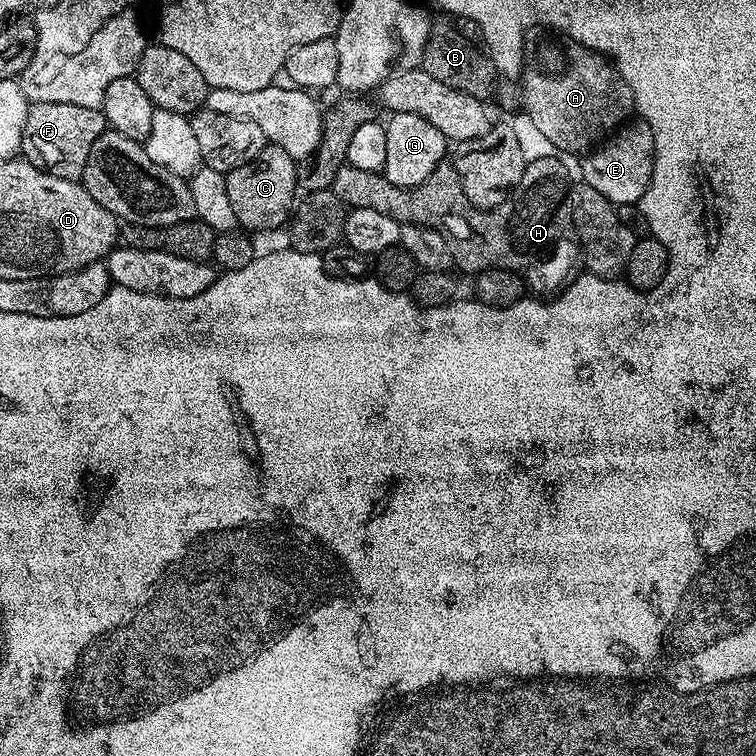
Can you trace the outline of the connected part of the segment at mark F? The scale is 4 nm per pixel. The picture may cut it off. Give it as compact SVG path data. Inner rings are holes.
M42 102L28 109L25 129L22 130L20 152L23 159L58 178L79 181L84 175L90 146L106 131L106 121L100 108L70 106L70 102Z

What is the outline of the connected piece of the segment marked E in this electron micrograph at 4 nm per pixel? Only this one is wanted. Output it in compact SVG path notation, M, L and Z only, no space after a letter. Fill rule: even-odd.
M639 118L633 119L619 130L613 131L603 142L597 143L584 158L580 164L580 172L584 175L581 176L583 183L594 186L594 190L598 190L602 198L614 205L639 205L652 177L654 134L647 122Z

